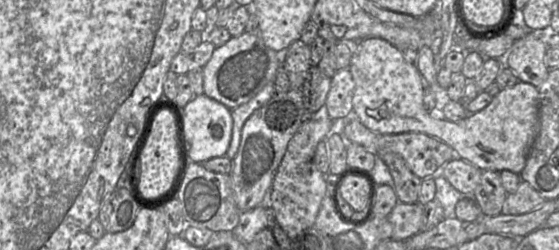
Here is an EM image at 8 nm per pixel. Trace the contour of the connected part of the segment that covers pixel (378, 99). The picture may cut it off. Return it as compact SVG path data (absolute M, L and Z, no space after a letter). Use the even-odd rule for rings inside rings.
M377 37L361 40L353 54L349 69L355 82L354 113L368 129L380 134L427 134L452 147L456 157L482 171L508 170L520 175L524 169L528 153L539 132L539 92L534 85L519 81L512 87L501 89L485 108L464 120L453 122L444 118L441 110L428 110L425 107L426 84L421 74L417 67L408 62L402 52L388 41Z

